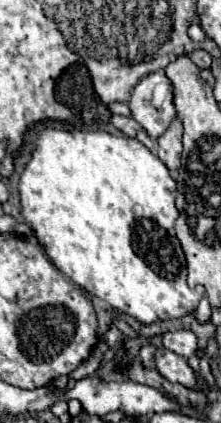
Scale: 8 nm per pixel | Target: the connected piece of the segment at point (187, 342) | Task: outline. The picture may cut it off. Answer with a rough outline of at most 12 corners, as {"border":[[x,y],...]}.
{"border":[[192,331],[162,335],[164,347],[190,359],[198,341]]}

